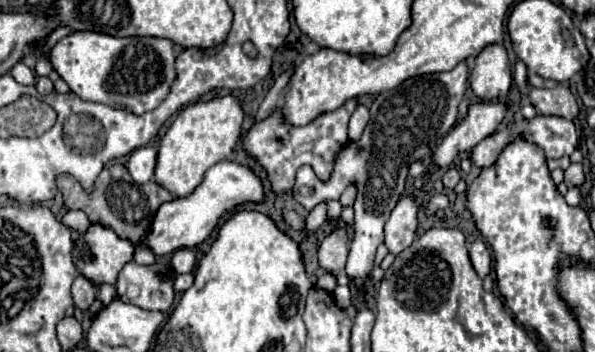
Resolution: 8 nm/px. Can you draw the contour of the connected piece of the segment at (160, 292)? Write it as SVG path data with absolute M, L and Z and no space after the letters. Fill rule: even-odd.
M128 262L116 282L118 298L128 302L126 290L128 286L138 288L138 296L132 304L144 308L144 310L160 310L166 312L174 302L174 290L172 282L176 278L176 272L170 264L156 262L152 266L140 266L136 262Z

